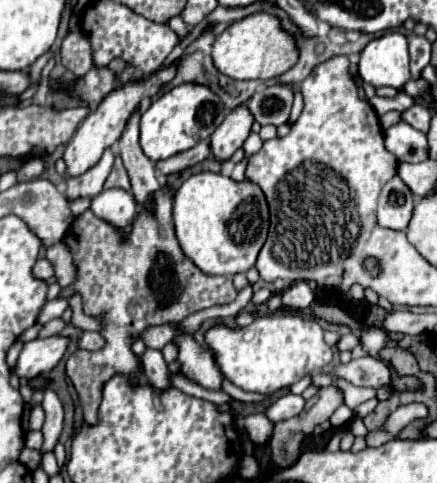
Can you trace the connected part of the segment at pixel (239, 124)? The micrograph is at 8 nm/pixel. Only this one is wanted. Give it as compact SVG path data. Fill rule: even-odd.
M236 107L210 135L210 151L216 161L226 161L246 141L254 119L246 107Z

